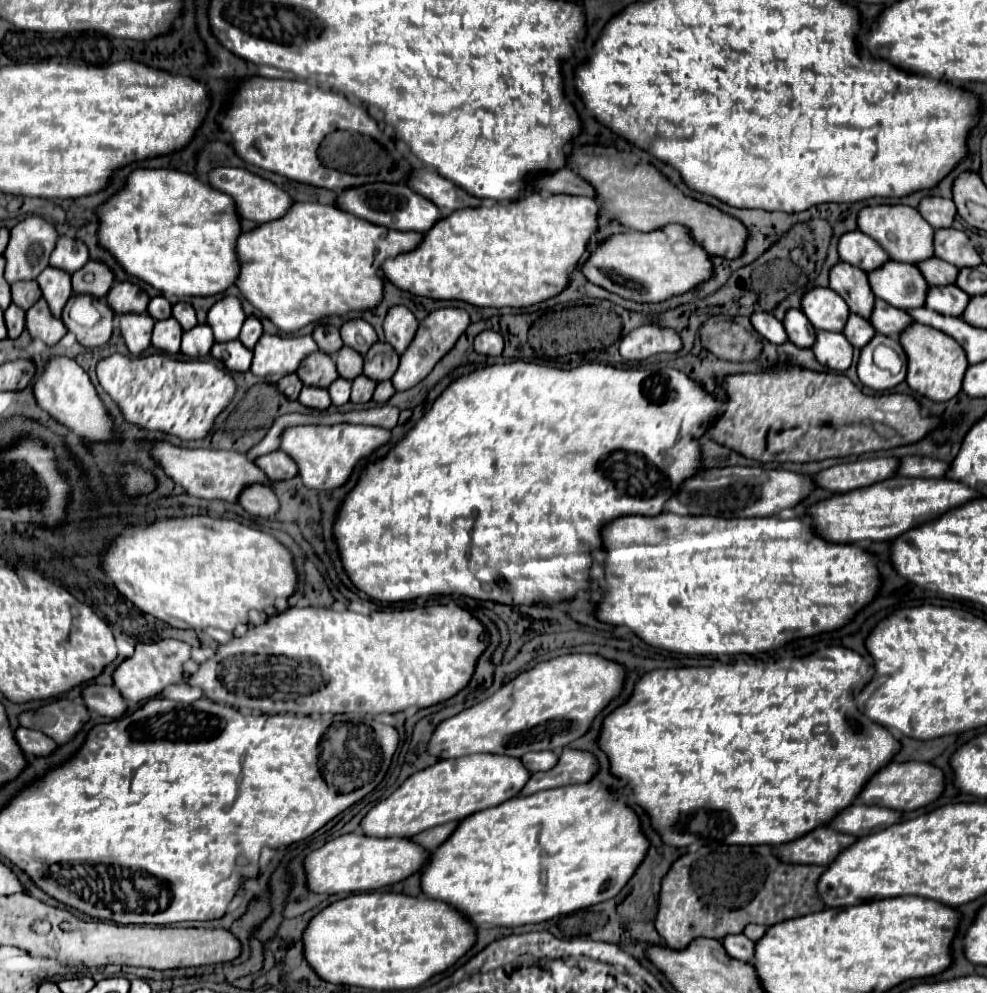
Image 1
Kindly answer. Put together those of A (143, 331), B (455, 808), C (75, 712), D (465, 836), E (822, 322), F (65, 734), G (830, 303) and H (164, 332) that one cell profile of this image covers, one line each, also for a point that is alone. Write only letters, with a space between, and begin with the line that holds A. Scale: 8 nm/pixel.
A
B
C F
D
E G
H

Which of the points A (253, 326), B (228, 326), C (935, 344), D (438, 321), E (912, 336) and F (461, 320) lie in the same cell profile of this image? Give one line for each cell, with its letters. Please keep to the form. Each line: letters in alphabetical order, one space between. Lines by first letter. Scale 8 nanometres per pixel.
A
B
C E
D F

